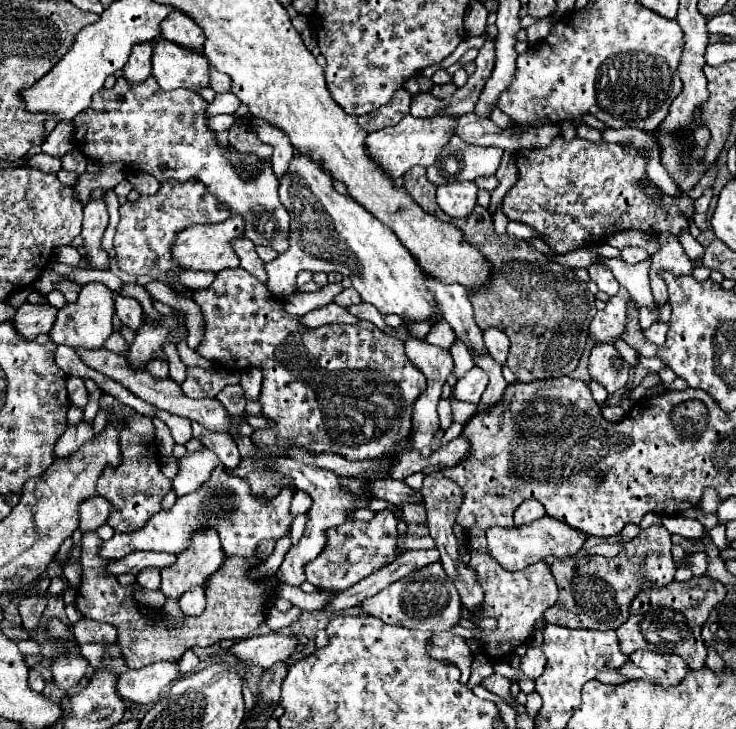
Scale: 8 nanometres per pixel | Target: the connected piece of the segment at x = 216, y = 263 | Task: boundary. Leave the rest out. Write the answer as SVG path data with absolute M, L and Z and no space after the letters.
M231 216L227 222L221 224L209 224L209 226L191 226L185 232L177 234L177 240L173 244L173 260L181 264L183 268L191 270L203 270L203 272L221 272L225 268L237 268L239 266L239 256L231 248L231 242L243 236L243 218L241 216Z

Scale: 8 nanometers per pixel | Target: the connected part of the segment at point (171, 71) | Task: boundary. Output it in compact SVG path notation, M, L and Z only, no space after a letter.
M161 38L153 46L153 78L159 88L199 90L209 86L209 62L201 52L187 52L185 48Z

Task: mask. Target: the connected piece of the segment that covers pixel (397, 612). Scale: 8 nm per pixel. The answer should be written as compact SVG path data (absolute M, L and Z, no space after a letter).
M433 562L419 570L413 570L409 576L389 584L379 594L363 600L361 608L371 616L381 618L385 624L397 624L411 630L431 630L431 632L443 632L457 626L463 610L459 592L453 580L445 574L441 562Z

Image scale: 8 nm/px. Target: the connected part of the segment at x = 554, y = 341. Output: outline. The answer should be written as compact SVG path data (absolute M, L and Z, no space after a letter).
M411 168L411 172L405 172L405 190L427 214L439 216L463 230L465 238L493 264L493 278L489 286L479 292L471 292L471 304L475 308L475 322L479 328L495 326L509 336L511 350L507 366L517 380L531 382L569 376L577 368L585 350L589 322L597 312L595 296L587 290L587 284L575 276L575 270L549 262L525 240L511 238L509 234L499 236L493 230L491 214L485 208L475 208L467 218L445 216L435 202L435 184L427 180L425 168Z

